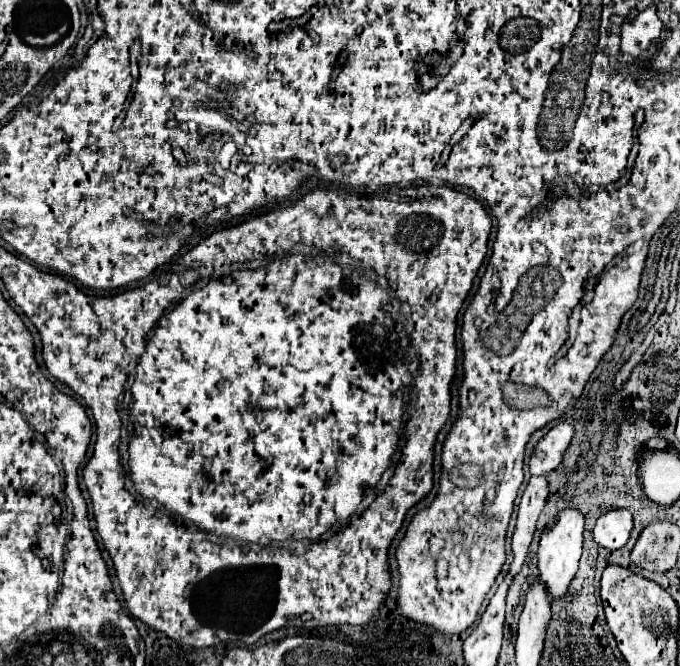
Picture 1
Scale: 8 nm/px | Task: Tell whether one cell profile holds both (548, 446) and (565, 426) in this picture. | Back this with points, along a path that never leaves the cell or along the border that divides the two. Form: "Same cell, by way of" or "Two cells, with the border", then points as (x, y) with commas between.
Same cell, by way of (553, 450)

